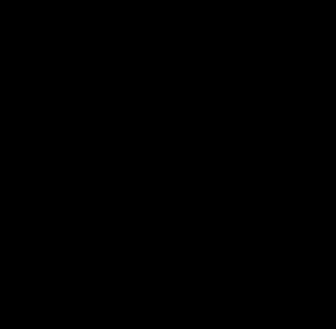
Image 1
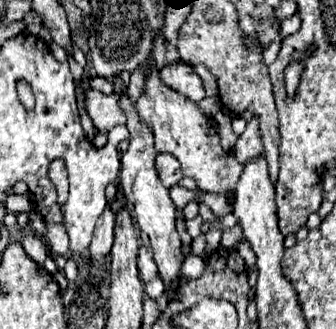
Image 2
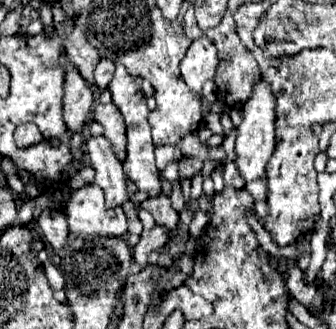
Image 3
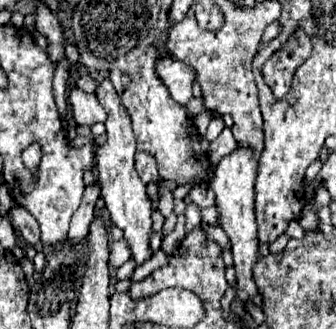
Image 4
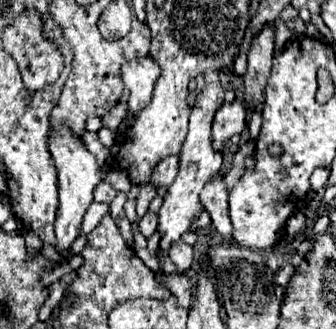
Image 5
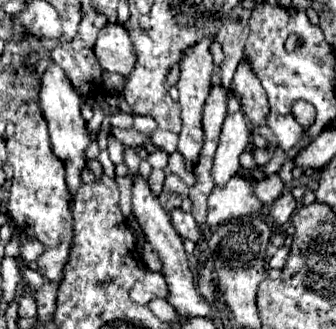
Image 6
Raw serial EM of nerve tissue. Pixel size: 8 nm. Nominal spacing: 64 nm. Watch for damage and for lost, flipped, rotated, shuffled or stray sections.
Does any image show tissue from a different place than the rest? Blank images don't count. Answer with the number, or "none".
none

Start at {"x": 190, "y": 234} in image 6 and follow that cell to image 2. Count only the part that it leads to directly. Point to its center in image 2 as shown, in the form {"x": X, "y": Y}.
{"x": 146, "y": 265}

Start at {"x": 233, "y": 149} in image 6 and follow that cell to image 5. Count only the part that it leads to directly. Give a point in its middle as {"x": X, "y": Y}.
{"x": 215, "y": 197}

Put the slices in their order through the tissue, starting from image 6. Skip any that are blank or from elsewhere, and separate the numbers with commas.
6, 3, 5, 4, 2

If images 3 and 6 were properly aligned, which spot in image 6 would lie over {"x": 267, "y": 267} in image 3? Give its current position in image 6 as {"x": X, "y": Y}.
{"x": 71, "y": 260}

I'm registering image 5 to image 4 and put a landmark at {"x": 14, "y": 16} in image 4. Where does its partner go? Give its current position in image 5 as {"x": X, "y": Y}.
{"x": 304, "y": 28}

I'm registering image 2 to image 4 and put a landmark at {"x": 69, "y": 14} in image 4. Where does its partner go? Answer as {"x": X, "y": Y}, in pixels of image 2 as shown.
{"x": 78, "y": 21}

